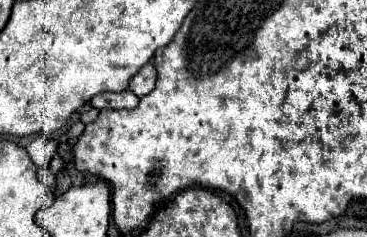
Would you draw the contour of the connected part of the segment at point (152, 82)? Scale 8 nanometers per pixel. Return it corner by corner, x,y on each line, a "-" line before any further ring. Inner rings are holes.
146,64
146,66
142,66
142,70
132,78
132,82
130,82
130,90
136,94
136,96
146,96
146,94
150,94
152,90
154,90
154,86
156,86
156,68
154,68
154,64

